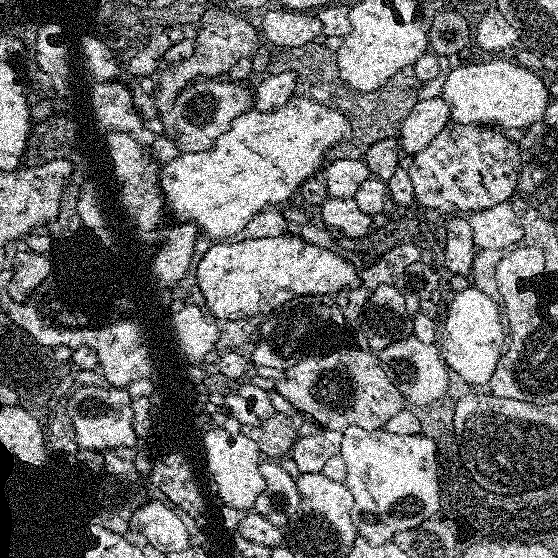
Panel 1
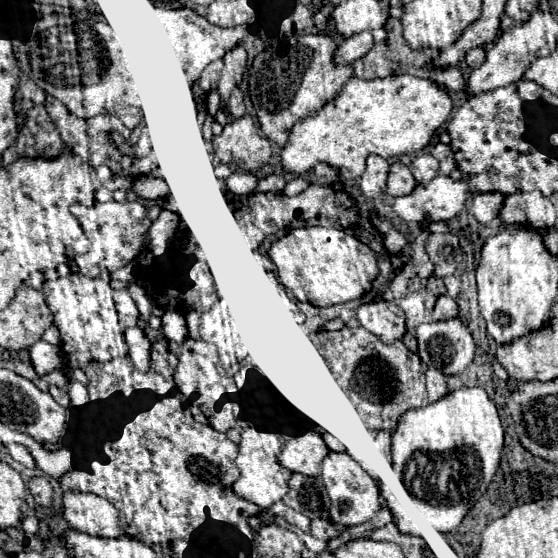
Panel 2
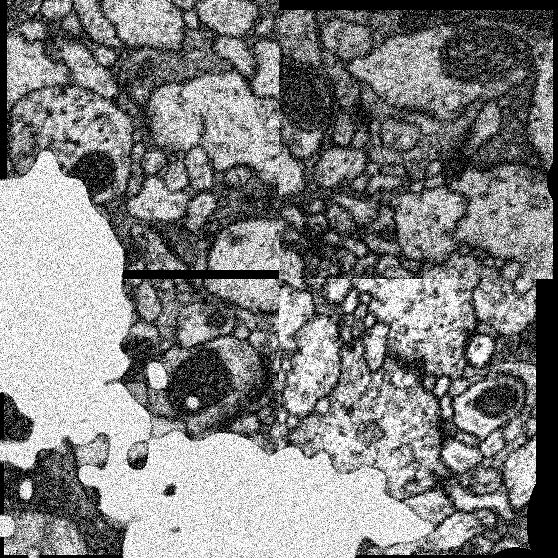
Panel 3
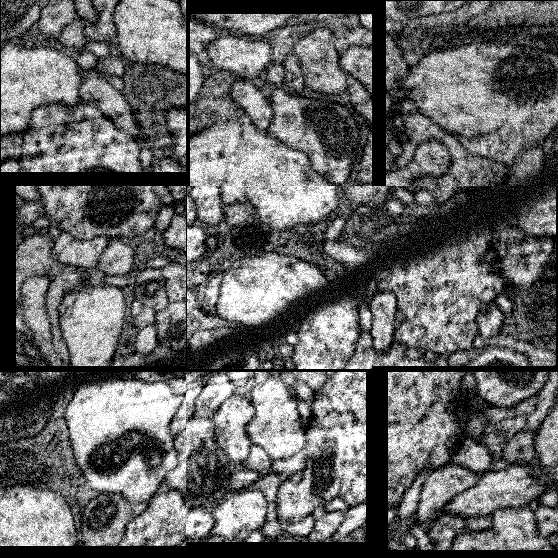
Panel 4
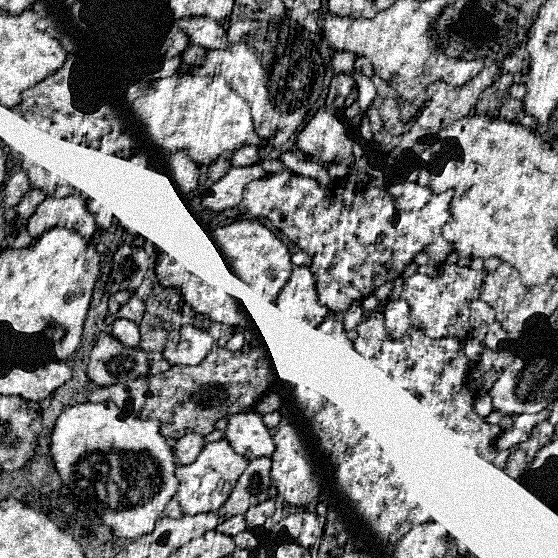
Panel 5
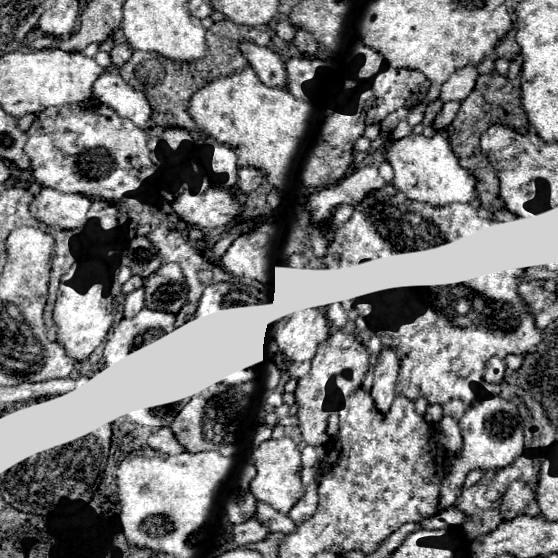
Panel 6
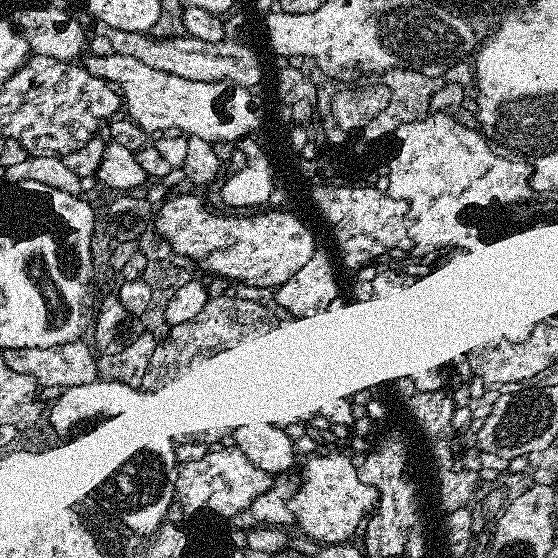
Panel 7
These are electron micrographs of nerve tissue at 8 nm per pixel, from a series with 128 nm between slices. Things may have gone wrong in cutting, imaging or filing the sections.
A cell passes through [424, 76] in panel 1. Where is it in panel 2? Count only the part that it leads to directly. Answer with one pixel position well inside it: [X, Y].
[476, 56]

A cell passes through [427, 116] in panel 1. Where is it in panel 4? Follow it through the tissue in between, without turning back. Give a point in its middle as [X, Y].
[93, 90]

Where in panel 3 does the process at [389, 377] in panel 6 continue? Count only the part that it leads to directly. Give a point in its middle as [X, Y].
[373, 341]

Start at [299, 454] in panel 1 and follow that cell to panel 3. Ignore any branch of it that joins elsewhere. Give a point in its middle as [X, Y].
[241, 426]

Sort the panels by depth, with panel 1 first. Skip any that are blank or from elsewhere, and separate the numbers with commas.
1, 6, 4, 3, 2, 5, 7

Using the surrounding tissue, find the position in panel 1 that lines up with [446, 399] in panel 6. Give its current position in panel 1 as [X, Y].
[144, 380]

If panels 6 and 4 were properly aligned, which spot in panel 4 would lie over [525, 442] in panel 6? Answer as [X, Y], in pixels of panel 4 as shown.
[536, 390]

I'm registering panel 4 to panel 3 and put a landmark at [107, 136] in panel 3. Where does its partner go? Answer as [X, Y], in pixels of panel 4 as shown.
[111, 154]

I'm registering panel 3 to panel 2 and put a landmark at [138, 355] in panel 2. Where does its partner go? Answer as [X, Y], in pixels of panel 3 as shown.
[377, 340]

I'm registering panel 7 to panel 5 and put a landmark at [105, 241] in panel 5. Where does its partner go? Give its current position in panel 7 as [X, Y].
[95, 200]

